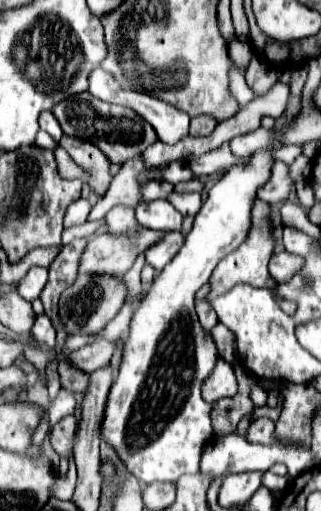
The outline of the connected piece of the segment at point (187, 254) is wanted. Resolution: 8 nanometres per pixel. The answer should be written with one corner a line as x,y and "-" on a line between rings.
273,141
265,149
259,149
249,157
243,165
233,165
209,191
207,201
203,203
201,211
195,217
193,229
185,237
183,247
179,249
177,257
165,265
165,269
153,279
151,289
141,299
139,307
133,313
129,325
129,337
123,341
123,357
119,365
117,379
111,385
105,413
101,421
101,437
107,445
113,447
117,457
125,463
127,471
133,473
139,481
171,481
179,479
189,469
199,469
199,457
213,437
211,427
211,403
201,397
201,383
213,369
217,361
217,347
211,337
207,337
201,329
201,323
195,313
193,295
201,289
211,273
213,267
229,253
233,253
247,237
251,229
251,207
257,197
257,191
271,179
271,169
275,165
273,153
283,143

